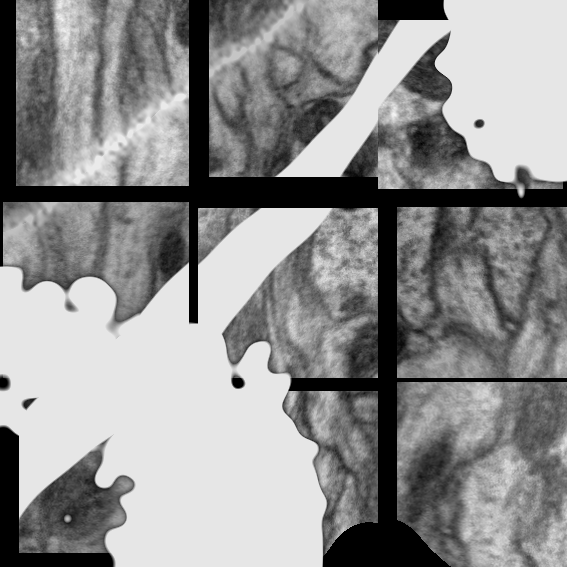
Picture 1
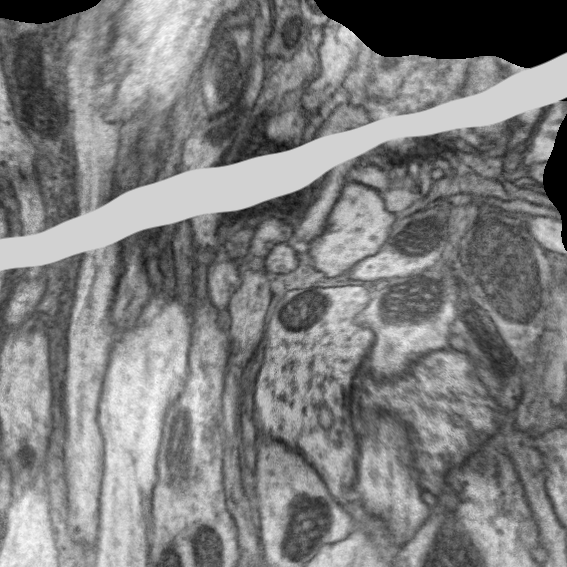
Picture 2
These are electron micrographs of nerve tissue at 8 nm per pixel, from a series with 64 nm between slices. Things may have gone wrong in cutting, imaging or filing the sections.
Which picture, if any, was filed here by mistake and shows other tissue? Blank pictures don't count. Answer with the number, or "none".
none

